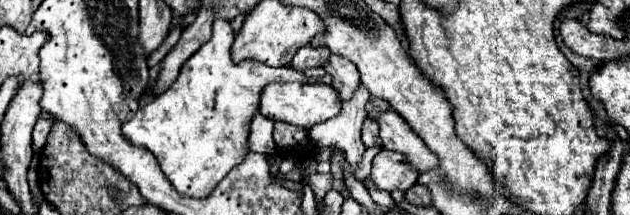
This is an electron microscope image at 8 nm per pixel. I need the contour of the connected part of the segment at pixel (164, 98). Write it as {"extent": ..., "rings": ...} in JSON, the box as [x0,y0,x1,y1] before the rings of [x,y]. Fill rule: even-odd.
{"extent":[122,21,308,197],"rings":[[[214,21],[214,35],[180,69],[172,87],[154,97],[124,123],[122,131],[134,145],[146,147],[156,157],[162,173],[188,197],[206,197],[250,151],[250,121],[258,113],[260,93],[270,81],[308,81],[302,71],[268,67],[258,61],[240,65],[230,59],[234,33],[228,21]]]}

